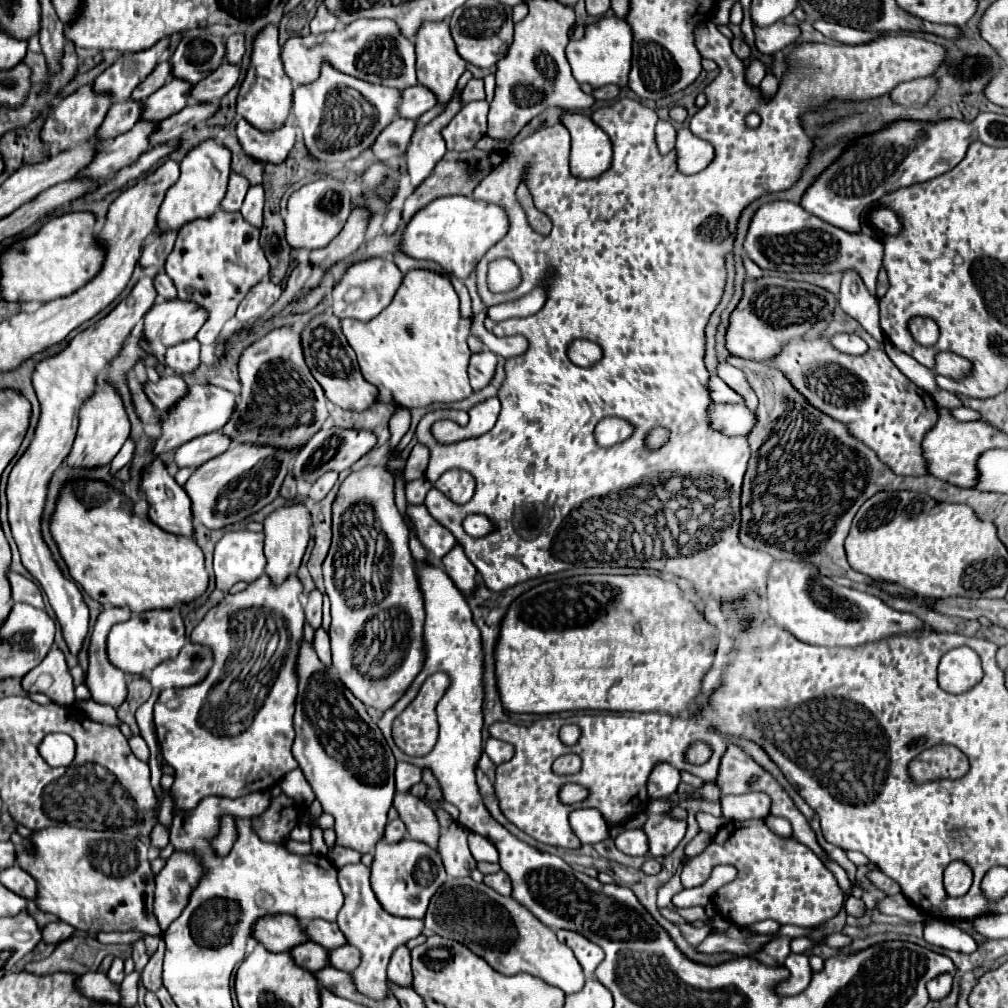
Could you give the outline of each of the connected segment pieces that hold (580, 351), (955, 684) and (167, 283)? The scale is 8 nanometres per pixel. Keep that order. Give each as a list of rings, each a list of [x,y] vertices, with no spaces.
[[[573,340],[569,344],[567,356],[577,366],[591,366],[601,358],[601,348],[591,340]]]
[[[967,646],[949,650],[939,662],[939,686],[945,692],[961,694],[977,684],[983,676],[977,652]]]
[[[157,274],[157,276],[153,278],[153,284],[155,284],[157,294],[163,296],[165,300],[173,300],[173,298],[177,298],[177,290],[173,288],[173,282],[169,280],[167,274]]]

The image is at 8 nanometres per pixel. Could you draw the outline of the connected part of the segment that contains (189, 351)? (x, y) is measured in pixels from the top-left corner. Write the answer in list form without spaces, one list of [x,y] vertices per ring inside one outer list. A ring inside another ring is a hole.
[[[193,338],[181,344],[169,346],[165,354],[165,364],[171,370],[175,370],[175,374],[193,372],[199,366],[199,342]]]

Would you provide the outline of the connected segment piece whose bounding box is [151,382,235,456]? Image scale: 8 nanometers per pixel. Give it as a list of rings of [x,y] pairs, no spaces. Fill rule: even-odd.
[[[207,382],[189,386],[187,394],[183,398],[179,398],[175,402],[175,406],[171,406],[167,410],[165,418],[161,418],[161,436],[155,438],[151,452],[155,456],[161,456],[165,452],[177,450],[181,444],[189,442],[201,434],[209,434],[209,432],[219,430],[225,424],[225,420],[229,420],[233,408],[235,408],[235,396],[231,392],[217,388],[217,386],[211,386]]]

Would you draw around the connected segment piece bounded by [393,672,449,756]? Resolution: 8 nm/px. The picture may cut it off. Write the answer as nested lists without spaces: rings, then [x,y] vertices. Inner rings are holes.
[[[441,672],[429,676],[429,678],[423,682],[423,686],[421,686],[417,698],[403,710],[401,716],[395,718],[395,722],[393,722],[393,742],[395,742],[397,748],[399,748],[401,752],[405,752],[407,756],[425,756],[425,754],[429,754],[429,752],[433,750],[435,740],[437,740],[435,704],[437,704],[437,700],[443,696],[445,686],[449,686],[449,676],[445,676],[445,674],[441,674]]]

